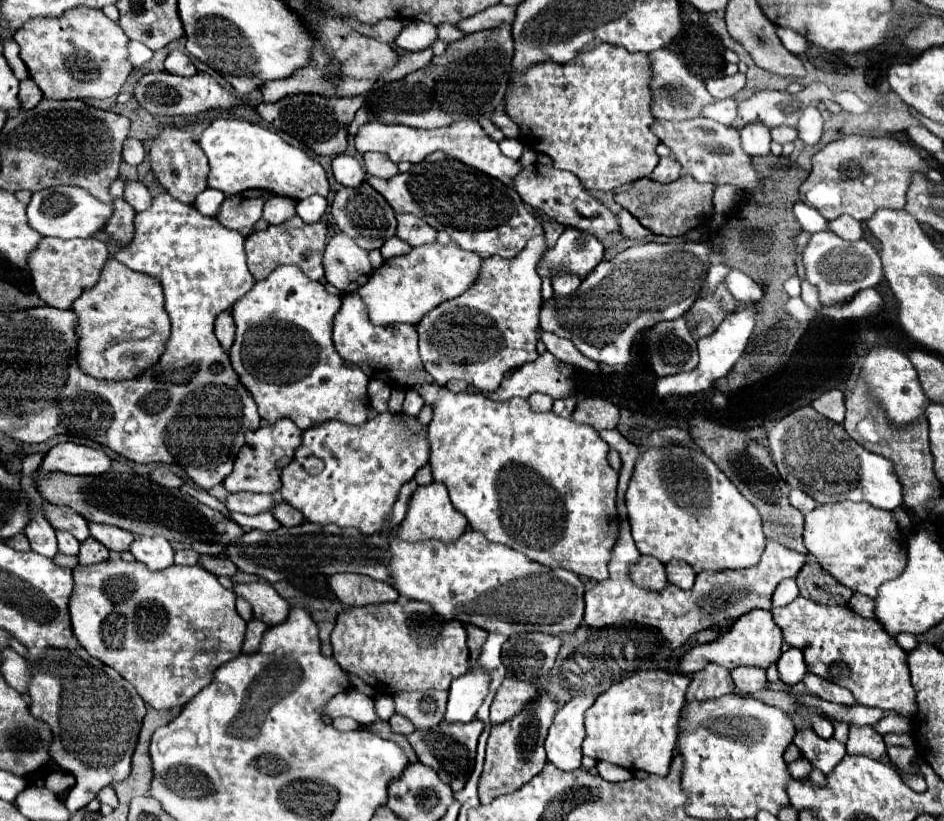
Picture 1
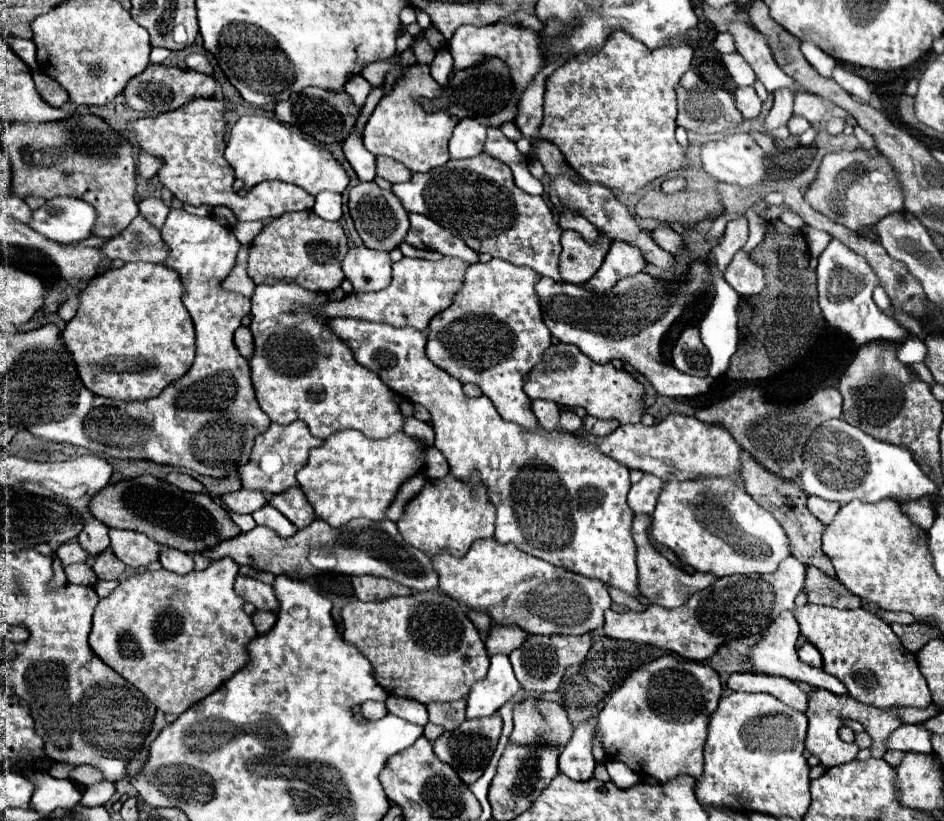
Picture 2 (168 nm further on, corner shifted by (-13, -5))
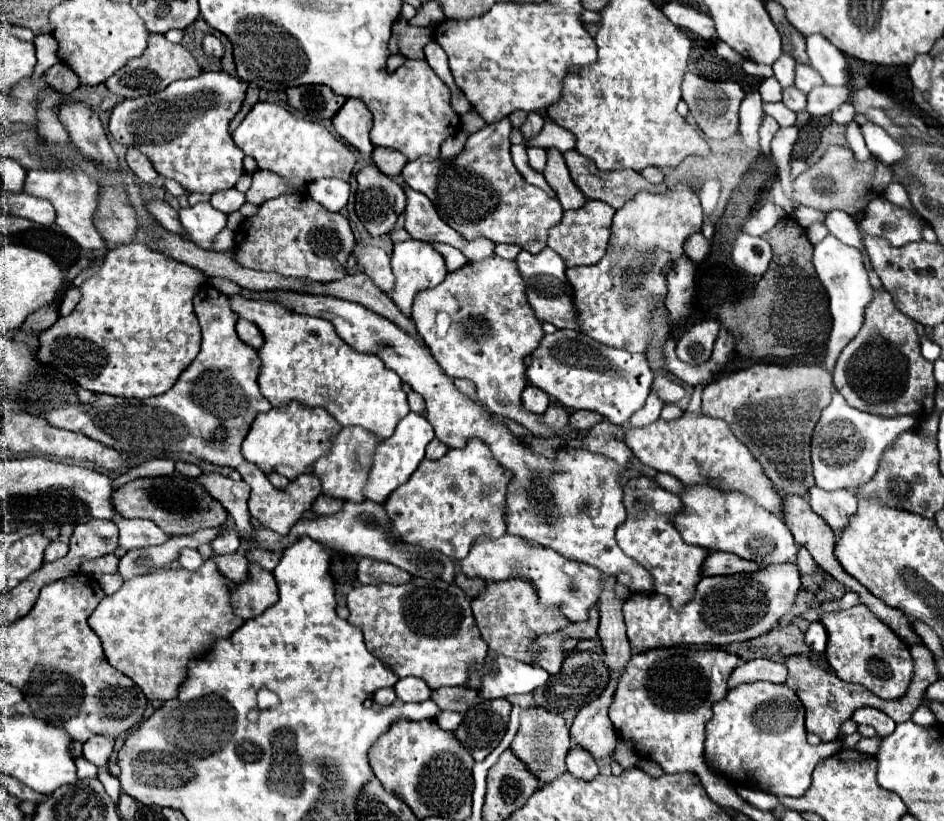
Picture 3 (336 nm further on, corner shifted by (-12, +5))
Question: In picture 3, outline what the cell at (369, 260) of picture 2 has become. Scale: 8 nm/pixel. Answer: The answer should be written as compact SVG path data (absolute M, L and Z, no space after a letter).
M360 244L354 246L352 254L356 256L358 264L362 264L366 268L366 274L376 282L376 286L380 290L384 290L386 294L390 294L392 286L394 286L390 256L378 246L360 246Z

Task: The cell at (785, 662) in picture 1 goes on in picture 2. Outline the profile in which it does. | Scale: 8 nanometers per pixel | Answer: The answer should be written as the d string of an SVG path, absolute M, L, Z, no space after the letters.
M809 642L799 648L799 660L805 662L807 666L813 666L813 668L821 668L823 666L823 660L821 660L819 650L813 644L809 644Z

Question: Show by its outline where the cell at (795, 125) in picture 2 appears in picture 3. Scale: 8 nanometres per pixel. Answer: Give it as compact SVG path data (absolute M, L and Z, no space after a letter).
M796 86L784 88L784 90L782 90L782 94L784 94L782 102L784 102L790 110L800 112L800 110L804 110L804 108L806 108L806 96L804 96Z

